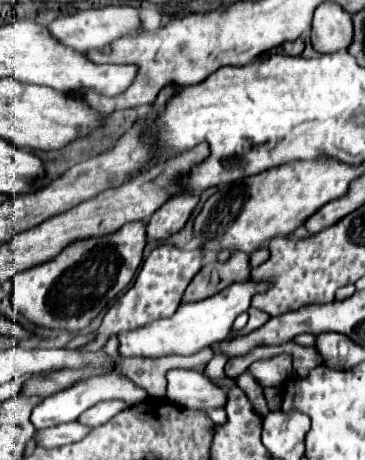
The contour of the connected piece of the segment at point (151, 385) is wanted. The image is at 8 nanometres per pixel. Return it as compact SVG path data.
M210 348L200 350L194 356L162 356L162 358L126 358L126 362L122 362L120 370L126 372L128 378L132 378L132 382L140 388L144 388L150 396L162 398L166 392L166 378L164 374L172 368L198 368L206 362L210 362L212 354Z

